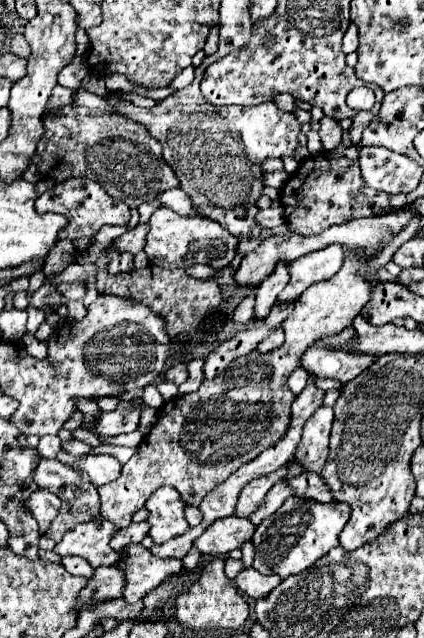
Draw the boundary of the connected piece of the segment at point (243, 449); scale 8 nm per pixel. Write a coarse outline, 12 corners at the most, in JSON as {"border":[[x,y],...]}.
{"border":[[346,256],[282,322],[280,348],[176,396],[98,488],[118,528],[160,486],[202,498],[278,442],[302,352],[352,326],[370,256]]}

